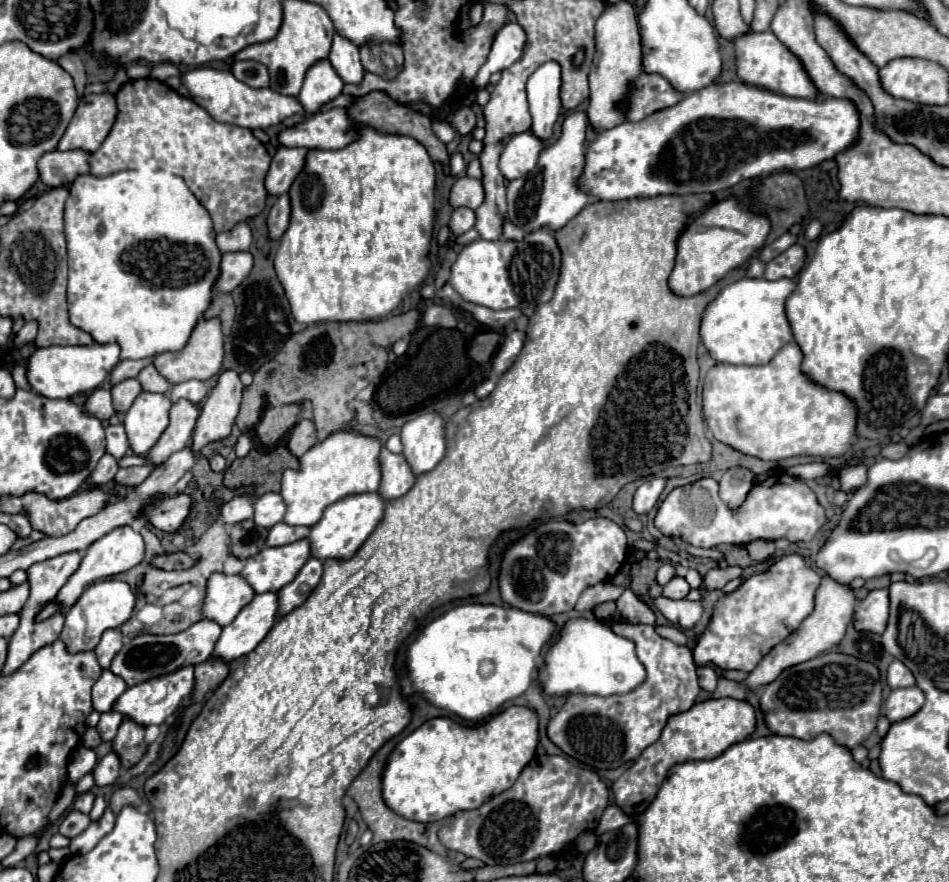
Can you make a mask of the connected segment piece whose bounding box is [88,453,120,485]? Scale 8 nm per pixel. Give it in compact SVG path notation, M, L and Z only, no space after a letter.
M106 453L102 459L100 459L100 465L92 471L92 477L88 479L92 485L104 485L108 481L114 479L116 471L118 471L118 459L112 457L110 453Z

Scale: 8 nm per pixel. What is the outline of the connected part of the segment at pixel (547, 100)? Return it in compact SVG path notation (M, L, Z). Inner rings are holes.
M548 61L540 65L526 83L528 103L532 113L532 133L540 141L552 137L552 127L562 113L560 105L560 65Z

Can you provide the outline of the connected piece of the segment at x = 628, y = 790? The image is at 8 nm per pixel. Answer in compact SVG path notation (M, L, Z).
M708 699L694 703L688 711L670 715L666 727L662 729L660 739L648 745L642 751L642 755L634 761L634 765L628 771L624 771L618 781L614 781L612 793L616 805L628 817L642 815L648 809L648 805L654 801L672 765L690 759L714 759L730 745L744 741L754 731L754 725L756 725L756 715L752 705L748 701L738 701L738 699Z

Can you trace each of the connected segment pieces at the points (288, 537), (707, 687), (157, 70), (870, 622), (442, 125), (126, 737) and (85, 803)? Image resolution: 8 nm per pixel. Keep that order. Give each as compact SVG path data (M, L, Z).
M276 523L270 533L268 533L268 539L266 539L266 545L268 547L278 547L278 545L288 545L288 543L294 543L298 539L304 539L310 535L310 527L292 527L288 523Z
M698 667L698 679L700 679L700 687L708 693L712 693L718 685L718 673L714 667Z
M172 63L154 65L152 67L152 73L150 73L150 77L152 79L158 79L158 81L166 81L170 75L180 75L180 71L176 69L176 65L172 65Z
M888 589L870 591L856 607L854 629L866 633L884 633L888 623Z
M432 117L432 129L434 129L436 137L438 137L442 143L450 143L450 141L454 141L454 137L456 137L456 131L454 131L446 121L438 121L438 119L434 119L434 117Z
M132 719L122 721L122 725L120 725L120 729L112 741L112 747L120 755L124 767L136 765L142 759L142 755L146 753L144 731L146 729L138 723L134 723Z
M88 791L88 793L80 793L80 795L76 795L76 799L74 799L74 805L72 805L72 807L74 807L76 811L90 813L92 803L94 803L94 793L92 793L92 791Z

